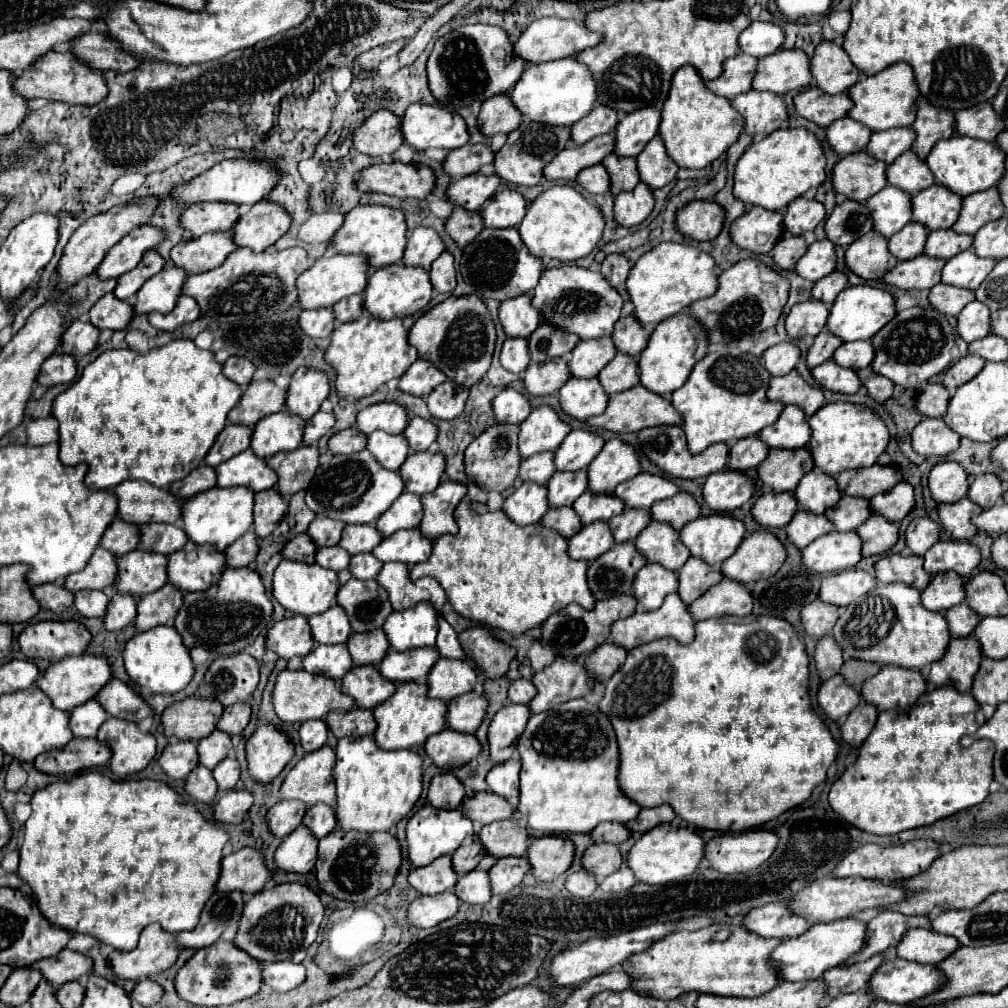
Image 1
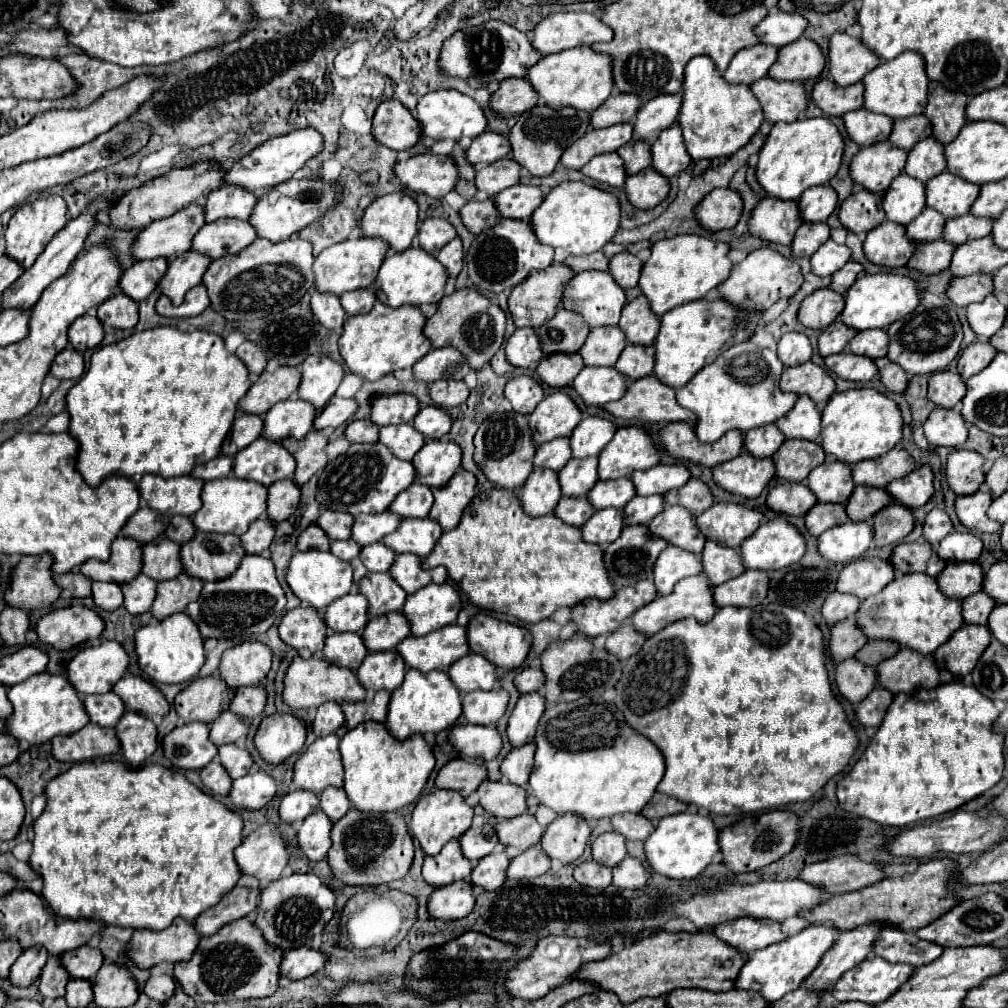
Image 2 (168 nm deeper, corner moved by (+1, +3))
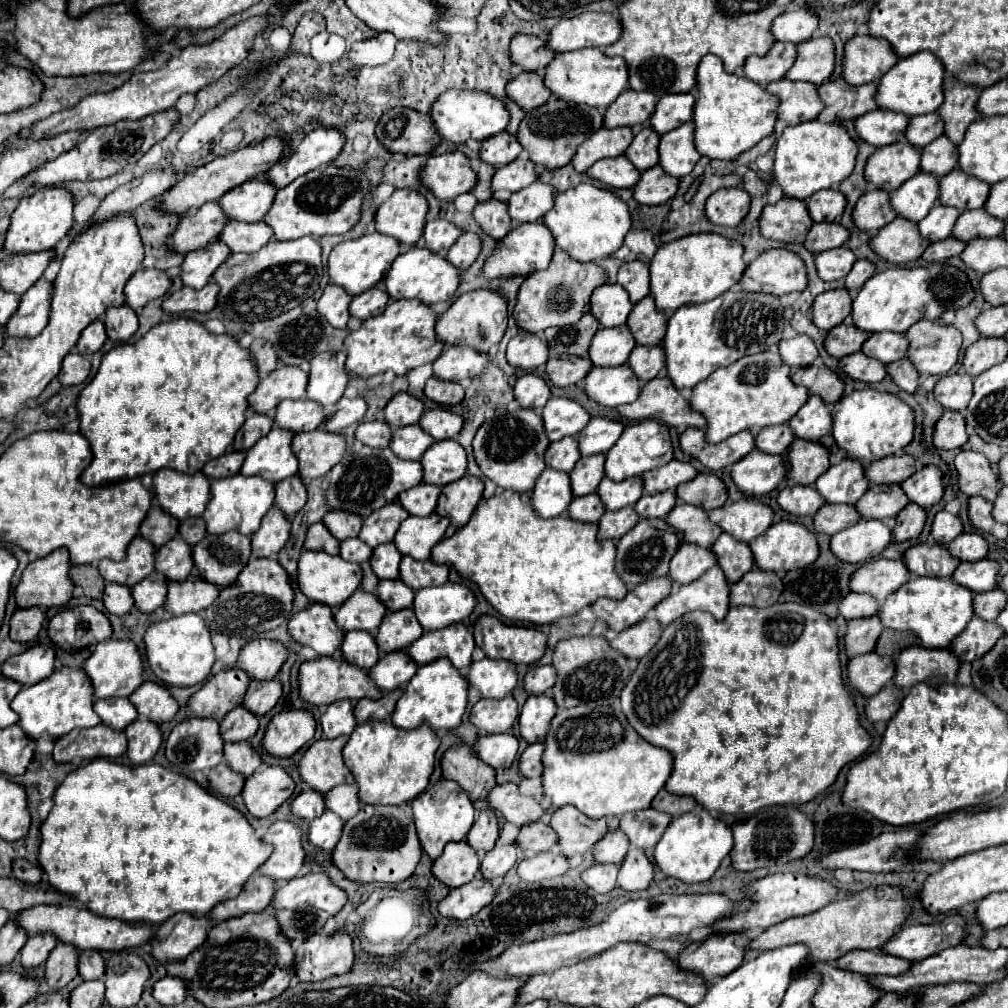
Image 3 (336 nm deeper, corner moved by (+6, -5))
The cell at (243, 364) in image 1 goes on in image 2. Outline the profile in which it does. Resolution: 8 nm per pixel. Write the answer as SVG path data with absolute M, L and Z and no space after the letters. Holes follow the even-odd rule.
M244 341L236 349L236 357L240 357L240 361L248 367L248 371L250 371L252 377L260 375L264 371L264 367L266 367L266 355L264 355L264 351L258 345L254 345L252 341Z

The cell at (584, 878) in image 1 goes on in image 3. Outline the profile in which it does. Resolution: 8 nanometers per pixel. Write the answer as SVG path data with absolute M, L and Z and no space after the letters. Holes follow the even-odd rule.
M593 865L583 873L583 881L597 893L609 893L617 885L619 865Z

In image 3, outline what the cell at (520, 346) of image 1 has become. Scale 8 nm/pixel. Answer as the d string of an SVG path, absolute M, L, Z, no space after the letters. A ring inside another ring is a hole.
M519 331L517 337L509 341L507 347L507 361L521 369L537 369L545 365L549 359L547 341L543 341L543 335Z

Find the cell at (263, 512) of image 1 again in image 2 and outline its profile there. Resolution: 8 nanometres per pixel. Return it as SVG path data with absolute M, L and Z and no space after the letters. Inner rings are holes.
M292 479L276 481L268 487L268 509L266 517L272 517L272 523L280 523L288 519L300 501L300 489L294 485Z

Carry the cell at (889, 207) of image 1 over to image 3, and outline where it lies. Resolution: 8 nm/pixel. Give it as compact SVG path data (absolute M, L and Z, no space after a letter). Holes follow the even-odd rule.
M919 171L891 193L891 205L899 217L921 221L931 207L939 201L939 179L925 171Z

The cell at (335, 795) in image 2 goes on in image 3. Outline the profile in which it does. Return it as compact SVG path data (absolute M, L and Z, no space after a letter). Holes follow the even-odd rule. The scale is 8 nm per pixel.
M339 785L325 795L325 805L333 813L337 813L343 821L355 817L361 809L361 801L357 797L357 785Z

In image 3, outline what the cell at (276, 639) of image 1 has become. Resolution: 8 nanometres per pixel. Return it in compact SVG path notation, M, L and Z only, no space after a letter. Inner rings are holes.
M311 605L295 613L289 631L297 643L313 647L319 655L333 655L345 637L343 629L335 625L333 611L325 605Z

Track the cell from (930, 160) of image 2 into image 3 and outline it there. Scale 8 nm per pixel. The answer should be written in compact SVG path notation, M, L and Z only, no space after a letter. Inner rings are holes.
M945 135L923 147L923 157L921 157L921 171L935 173L937 177L947 175L957 167L957 145L953 145Z

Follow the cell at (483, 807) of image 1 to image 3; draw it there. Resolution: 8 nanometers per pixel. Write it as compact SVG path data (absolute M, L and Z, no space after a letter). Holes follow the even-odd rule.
M515 783L497 785L489 793L489 803L493 809L499 809L507 821L523 827L527 823L539 821L539 817L545 813L541 805L533 797L525 797L519 793L519 787Z

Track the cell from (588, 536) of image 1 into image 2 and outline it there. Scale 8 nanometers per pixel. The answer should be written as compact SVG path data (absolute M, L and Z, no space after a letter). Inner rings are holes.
M602 509L596 511L588 523L582 527L582 539L586 543L594 543L594 545L608 545L614 539L618 539L620 531L622 531L624 523L622 523L622 511L620 509Z

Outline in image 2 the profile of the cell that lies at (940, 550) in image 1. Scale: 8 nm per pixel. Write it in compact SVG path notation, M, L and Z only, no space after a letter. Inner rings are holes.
M950 533L942 539L936 553L944 561L976 561L982 553L982 541L972 533Z

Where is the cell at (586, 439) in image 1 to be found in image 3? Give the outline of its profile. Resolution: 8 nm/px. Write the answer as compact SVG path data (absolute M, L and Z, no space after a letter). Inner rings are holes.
M593 417L587 427L577 435L581 455L597 455L607 453L615 441L621 437L625 425L621 421Z

